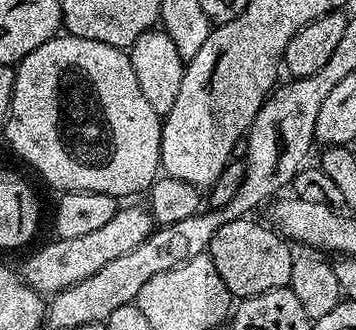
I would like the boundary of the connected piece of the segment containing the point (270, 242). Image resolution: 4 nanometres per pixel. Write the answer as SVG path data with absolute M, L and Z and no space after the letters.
M242 218L227 222L219 226L219 230L215 230L207 255L215 262L215 270L219 278L223 278L230 297L254 296L288 285L295 255L294 249L276 231L266 228L256 224L253 218Z

